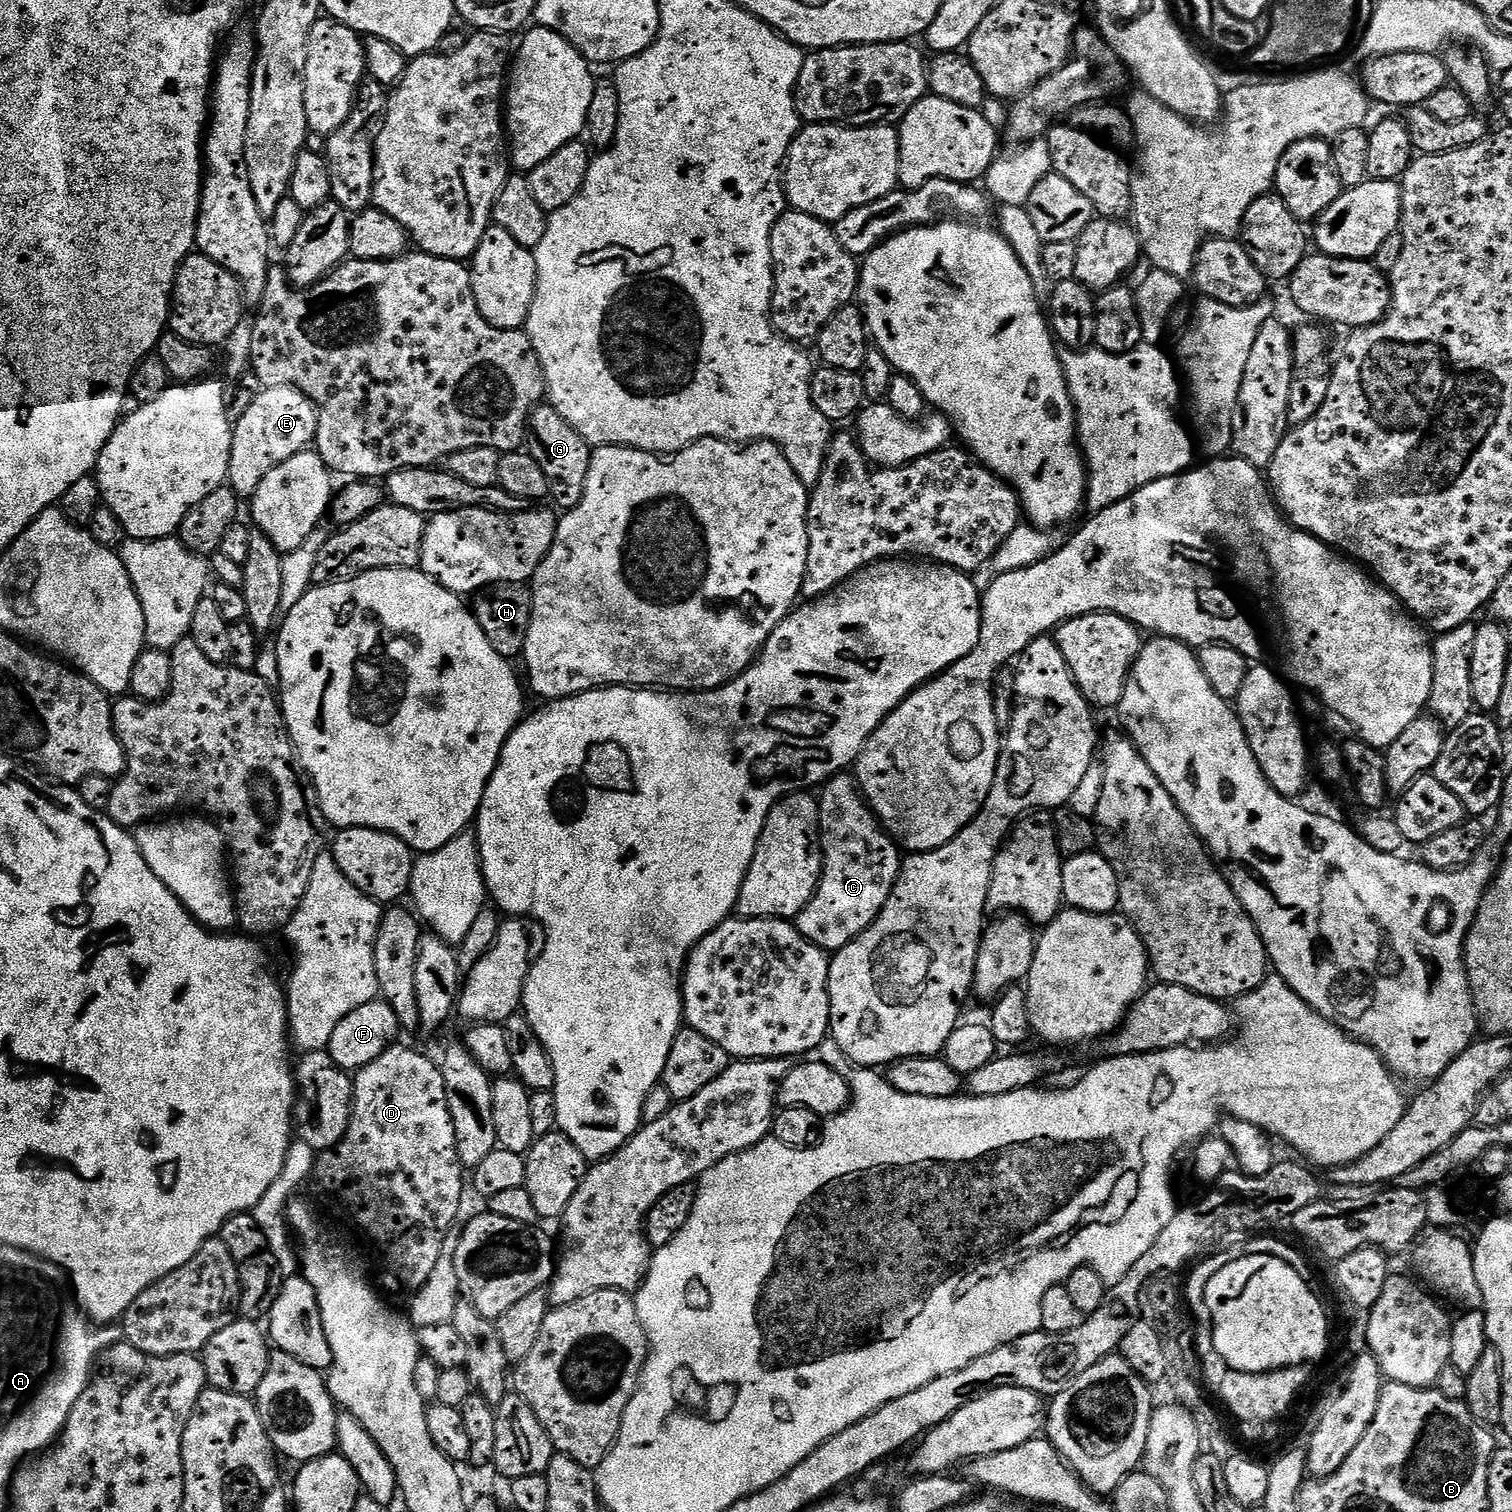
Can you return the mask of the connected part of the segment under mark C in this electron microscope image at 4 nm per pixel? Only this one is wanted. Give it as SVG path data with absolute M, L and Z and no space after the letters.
M855 775L831 776L819 789L818 799L820 801L820 851L824 857L824 868L820 871L820 885L816 887L816 892L807 906L794 917L794 923L796 929L811 944L817 944L829 954L835 954L854 938L858 938L876 921L882 906L886 906L886 898L890 898L892 887L900 873L902 855L900 856L901 849L897 841L889 835L868 801L864 799Z

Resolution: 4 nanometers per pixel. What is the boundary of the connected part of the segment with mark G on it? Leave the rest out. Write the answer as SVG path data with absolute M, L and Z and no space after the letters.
M547 402L541 403L528 416L526 451L534 458L534 462L538 462L538 466L542 466L542 474L548 483L548 495L551 503L557 504L557 509L567 510L582 502L582 494L586 490L586 474L590 474L593 445L584 440L582 434L578 434L578 430L574 430L574 426L570 426L570 422L566 422L566 418L562 418L562 414L555 412L552 405Z

